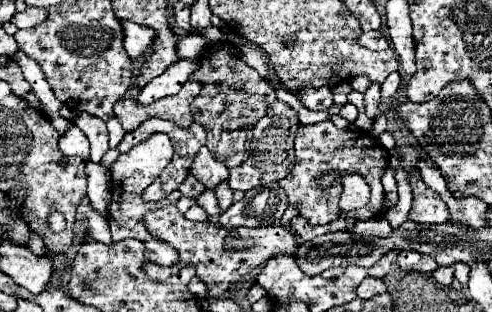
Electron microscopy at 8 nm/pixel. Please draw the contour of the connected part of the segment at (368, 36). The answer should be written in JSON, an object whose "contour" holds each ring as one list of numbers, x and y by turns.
{"contour":[[369,31,369,33,363,33,359,43,363,47,369,47,369,49,375,49,375,51,381,51,381,49,387,49,389,47,389,41,385,39,383,33,379,31]]}

